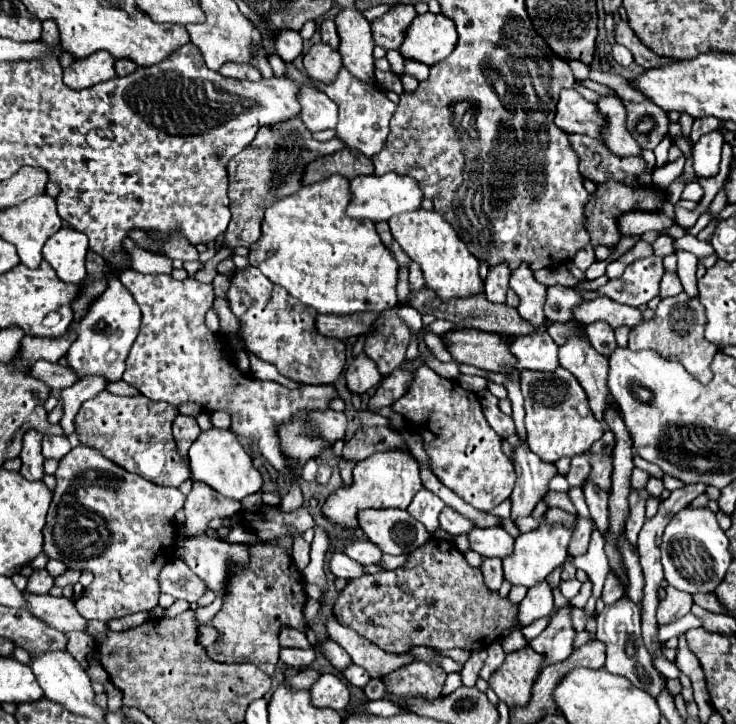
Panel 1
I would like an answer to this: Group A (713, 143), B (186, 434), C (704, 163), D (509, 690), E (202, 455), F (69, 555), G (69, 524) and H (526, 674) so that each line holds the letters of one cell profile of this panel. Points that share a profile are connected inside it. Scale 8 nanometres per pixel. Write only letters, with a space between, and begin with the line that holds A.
A C
B
D H
E
F G

